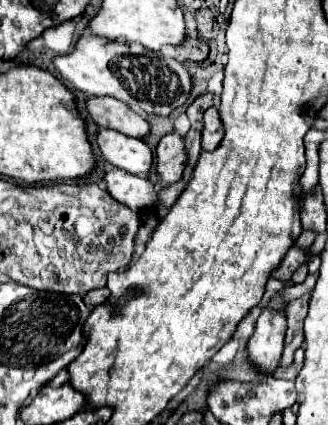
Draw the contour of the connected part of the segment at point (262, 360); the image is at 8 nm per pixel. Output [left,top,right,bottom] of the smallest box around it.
[247,307,285,373]

